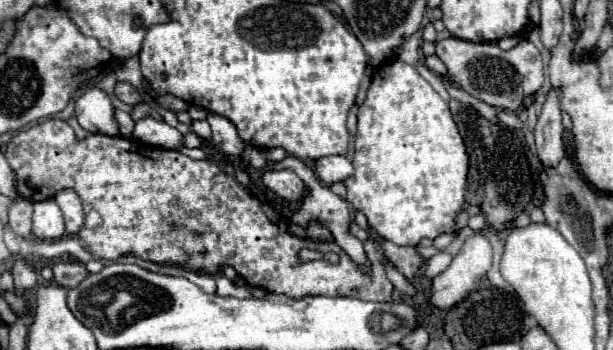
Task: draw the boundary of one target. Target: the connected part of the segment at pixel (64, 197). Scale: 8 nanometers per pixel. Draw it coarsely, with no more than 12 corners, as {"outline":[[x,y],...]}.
{"outline":[[75,191],[55,195],[63,211],[65,235],[75,235],[83,221],[83,205]]}

